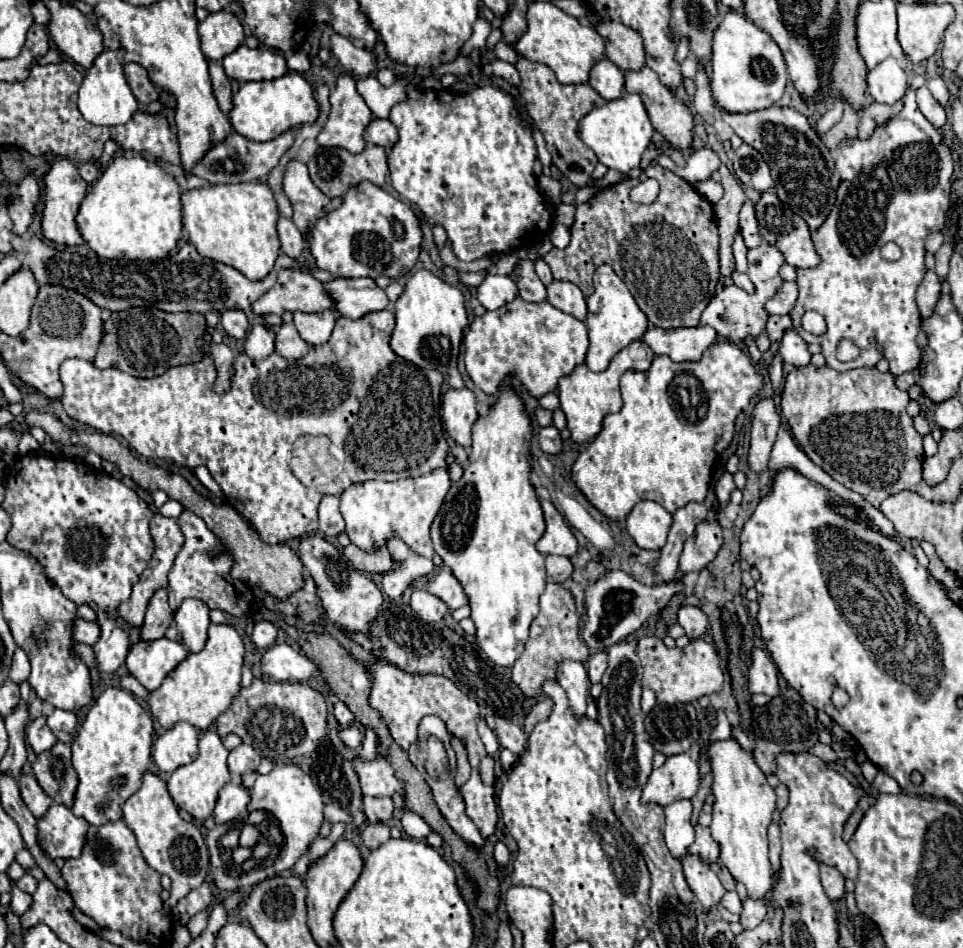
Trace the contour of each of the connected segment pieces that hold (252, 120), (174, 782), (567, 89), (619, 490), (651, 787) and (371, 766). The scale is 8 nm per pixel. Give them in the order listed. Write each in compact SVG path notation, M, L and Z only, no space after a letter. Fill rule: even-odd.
M295 71L285 73L283 77L271 79L271 81L249 81L239 87L239 91L233 95L233 111L229 111L231 127L251 139L251 141L271 141L277 135L299 127L301 123L311 123L319 115L317 101L313 97L311 85Z
M207 729L199 739L199 755L197 755L197 759L191 761L189 765L183 765L183 767L175 769L169 775L167 789L169 789L171 797L173 797L173 801L181 809L185 809L191 817L195 817L195 819L211 817L219 789L225 787L225 783L231 781L229 769L227 769L227 755L229 755L229 751L225 749L225 745L223 745L221 737L217 735L217 731Z
M519 57L519 61L515 63L519 75L521 75L521 99L523 99L523 109L527 113L527 117L539 127L539 131L543 133L545 141L547 141L547 149L553 157L553 165L569 179L573 181L577 187L581 185L589 185L591 181L591 173L597 165L597 155L593 155L593 151L589 151L589 147L585 143L581 143L579 135L577 135L577 125L579 119L589 113L593 107L601 107L605 103L605 99L587 83L581 85L561 85L555 77L555 73L547 67L547 65L539 65L533 63L525 57Z
M727 339L715 341L699 361L673 363L667 355L657 355L647 371L629 369L621 377L623 407L603 419L599 435L577 457L571 471L575 485L603 515L615 521L625 521L631 509L645 499L657 501L669 513L691 501L701 503L709 489L715 459L733 439L737 415L749 405L761 385L763 377L757 373L757 365L737 343Z
M689 753L669 757L659 769L653 769L647 785L643 787L641 803L667 807L677 799L691 799L699 789L697 761Z
M379 755L375 761L361 761L361 759L357 759L355 761L355 771L359 773L363 795L389 795L391 797L395 791L403 793L403 783L395 777L391 763L383 755Z

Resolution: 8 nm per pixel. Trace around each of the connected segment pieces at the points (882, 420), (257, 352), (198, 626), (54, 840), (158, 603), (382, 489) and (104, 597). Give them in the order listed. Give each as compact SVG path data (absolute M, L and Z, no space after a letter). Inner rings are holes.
M799 367L793 369L783 385L781 393L781 411L787 419L793 437L799 447L807 453L807 457L819 465L825 473L829 473L835 481L845 485L847 489L859 493L873 507L879 507L881 501L899 491L921 491L923 477L923 447L921 435L913 427L913 419L907 415L905 407L909 403L909 395L895 385L895 377L891 373L881 373L875 367L871 369L853 369L839 373L831 367Z
M253 325L245 339L245 353L251 359L265 359L275 351L275 333L265 325Z
M185 599L179 609L175 611L177 631L189 651L197 653L203 649L207 641L207 627L209 627L209 607L199 599Z
M51 803L41 819L37 819L37 839L51 859L79 857L85 843L89 823L77 819L63 803Z
M161 587L149 599L145 623L141 627L141 639L153 641L153 639L163 637L167 627L171 625L171 621L173 621L173 611L171 611L169 601L167 601L167 589Z
M445 467L429 471L429 475L407 477L399 481L363 481L353 483L341 493L341 515L345 519L345 533L351 543L375 551L375 545L385 545L389 535L399 535L413 551L423 557L433 557L433 543L429 537L429 527L451 487L451 479Z
M23 455L11 467L11 473L7 477L7 487L5 487L5 499L3 499L1 507L11 517L11 523L13 523L13 527L11 527L9 535L7 535L7 541L13 547L21 549L21 551L29 551L41 563L45 577L55 587L59 587L61 593L69 601L73 601L77 605L85 605L85 603L95 601L103 613L115 613L115 609L119 607L119 603L125 601L125 599L129 599L133 583L137 583L139 575L145 571L145 567L147 567L147 563L151 559L151 553L153 553L153 539L149 535L149 521L153 517L153 511L147 507L147 503L133 489L125 487L121 481L113 479L111 475L107 475L107 473L103 473L103 471L87 465L87 463L75 463L75 461L69 461L69 459L53 459L53 457L47 457L47 455Z

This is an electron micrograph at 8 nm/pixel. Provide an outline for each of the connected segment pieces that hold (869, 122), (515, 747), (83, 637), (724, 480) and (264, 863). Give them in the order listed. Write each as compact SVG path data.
M897 101L893 105L871 103L869 107L865 107L861 113L861 121L859 121L859 139L869 139L869 135L873 135L873 131L881 123L887 123L893 115L897 115L901 111L901 107L903 107L901 101Z
M497 717L495 723L497 723L495 735L499 739L499 745L503 749L513 751L515 755L521 755L525 751L525 747L527 747L527 735L523 733L523 729L517 727L515 723L503 719L503 717Z
M75 619L73 623L73 637L81 643L87 643L87 645L95 645L97 639L99 639L99 625L97 623L89 623L89 621L83 621L83 619Z
M725 471L725 473L721 475L721 479L717 481L717 485L715 485L715 495L717 495L717 499L721 501L721 505L727 505L727 503L729 503L729 495L731 495L733 489L735 489L733 475Z
M275 763L275 767L267 773L267 775L257 775L253 789L249 791L251 795L251 803L247 807L247 811L265 811L271 813L277 819L279 831L281 831L281 843L279 845L271 845L271 853L261 853L261 855L253 855L253 869L243 871L243 875L239 877L231 877L221 861L221 853L219 853L219 839L231 829L231 821L223 823L223 825L215 825L207 837L205 843L209 847L209 855L211 855L211 883L219 889L219 891L239 891L239 889L249 889L253 885L257 885L263 879L275 877L283 871L289 871L295 861L305 853L305 849L315 841L319 827L323 823L323 799L321 793L317 791L317 787L311 781L311 775L305 773L299 765L293 763Z

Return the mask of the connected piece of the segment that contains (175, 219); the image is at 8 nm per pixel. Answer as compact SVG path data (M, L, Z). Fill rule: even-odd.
M115 157L93 183L75 215L81 237L103 259L163 259L181 239L181 191L171 175L143 157Z

